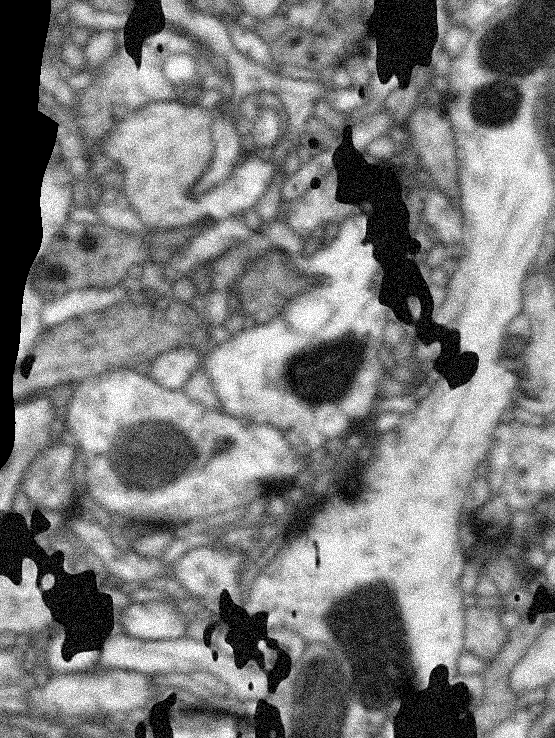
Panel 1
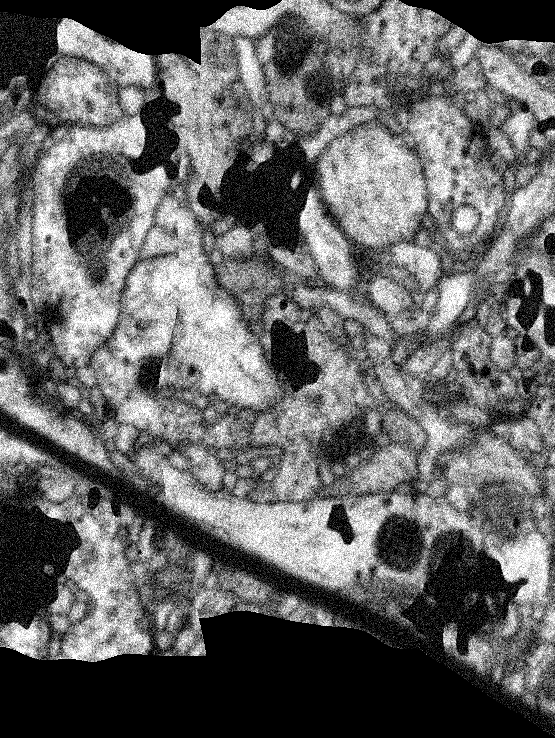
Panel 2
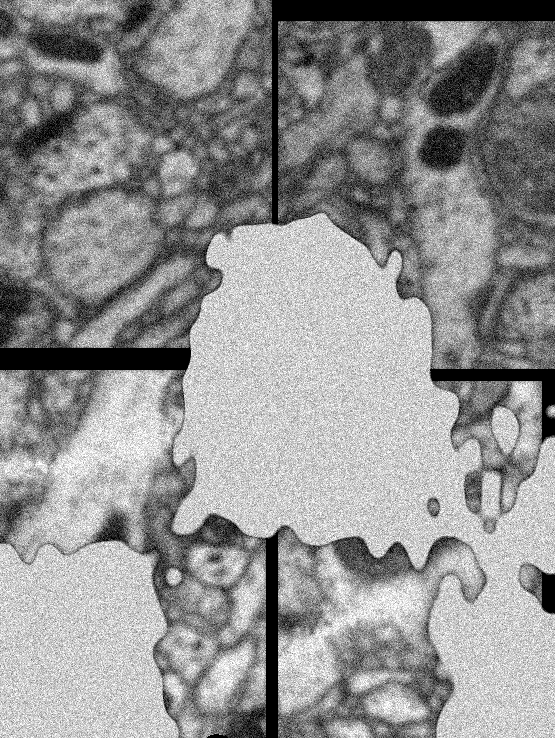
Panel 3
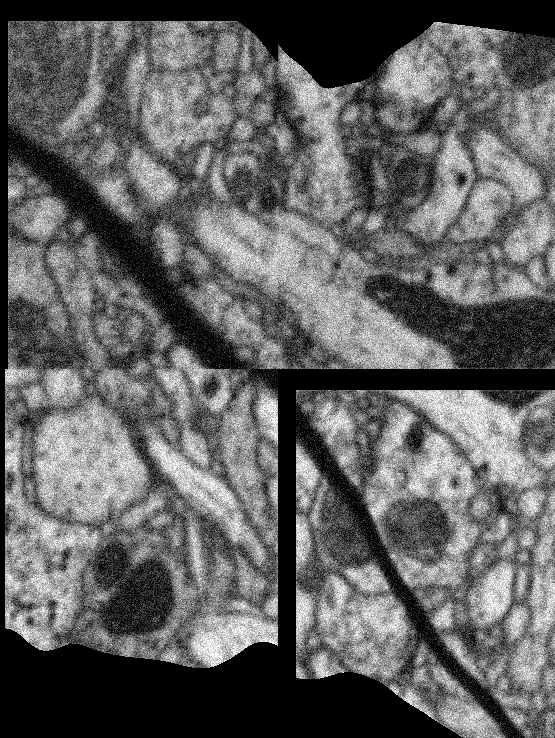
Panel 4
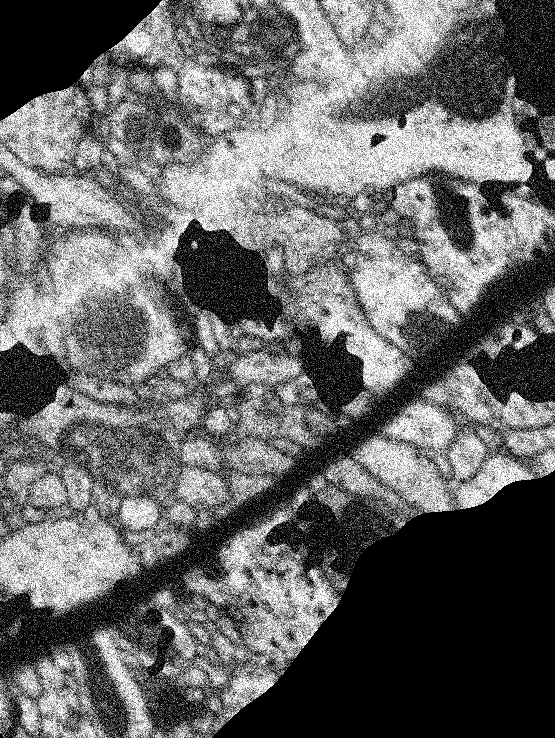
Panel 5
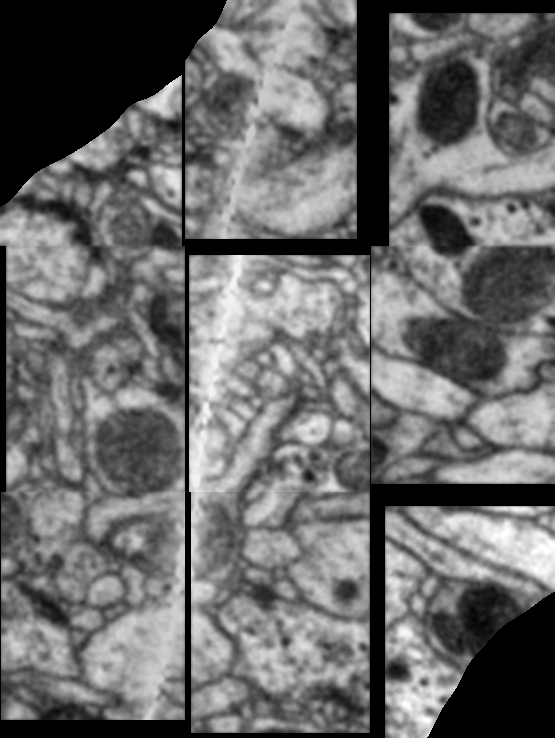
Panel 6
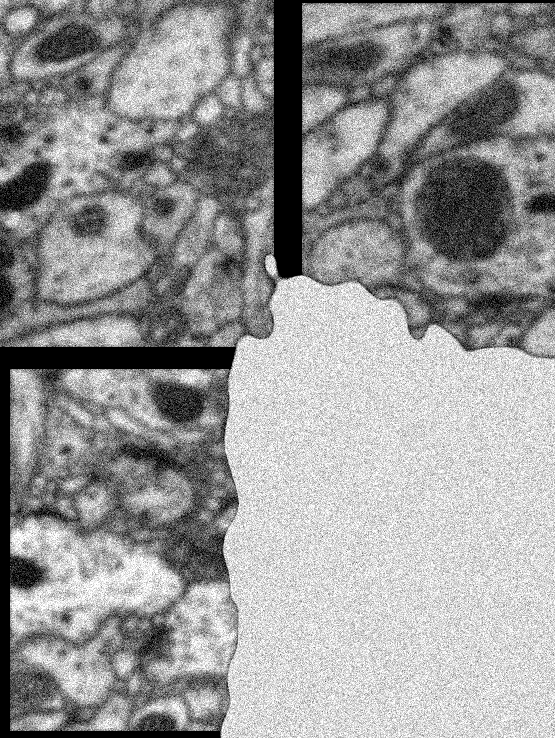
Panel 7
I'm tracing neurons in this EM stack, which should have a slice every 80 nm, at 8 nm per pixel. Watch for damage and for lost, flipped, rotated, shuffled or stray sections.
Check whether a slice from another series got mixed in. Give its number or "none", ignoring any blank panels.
none

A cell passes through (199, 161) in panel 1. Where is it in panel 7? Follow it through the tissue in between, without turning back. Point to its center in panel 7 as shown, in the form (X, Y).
(94, 245)

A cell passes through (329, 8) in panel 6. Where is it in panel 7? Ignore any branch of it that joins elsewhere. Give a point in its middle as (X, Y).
(204, 702)

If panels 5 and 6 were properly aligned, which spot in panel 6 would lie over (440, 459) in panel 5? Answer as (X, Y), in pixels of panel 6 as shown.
(542, 523)

